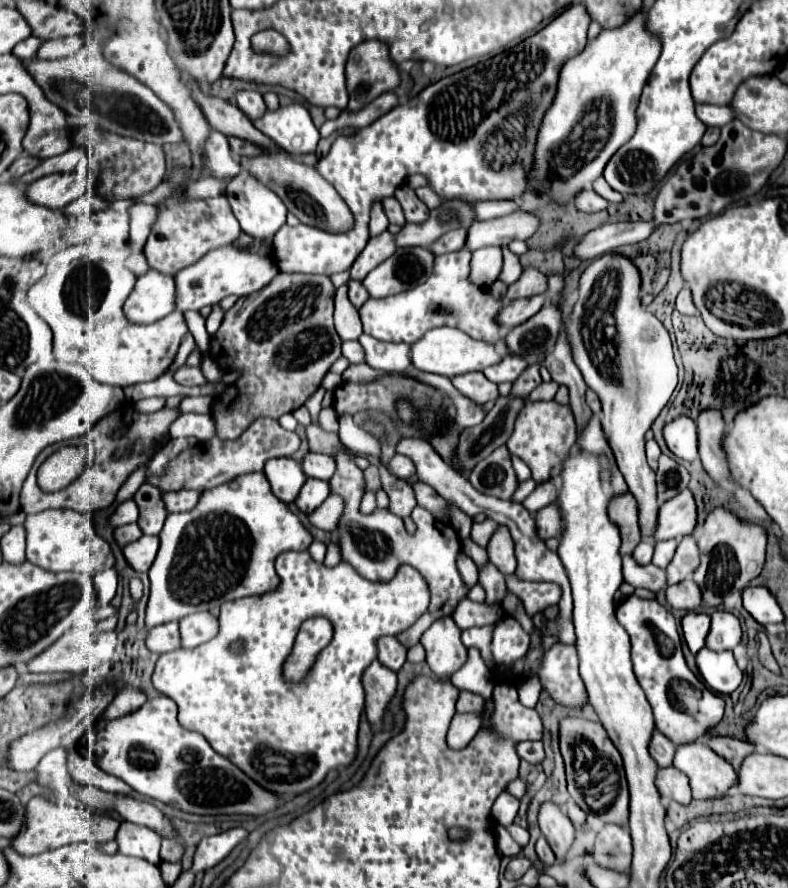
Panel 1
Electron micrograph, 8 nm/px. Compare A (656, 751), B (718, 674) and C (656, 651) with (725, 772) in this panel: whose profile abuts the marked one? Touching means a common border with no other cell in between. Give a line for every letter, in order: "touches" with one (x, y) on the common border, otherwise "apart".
A: touches (673, 754)
B: apart
C: touches (688, 741)

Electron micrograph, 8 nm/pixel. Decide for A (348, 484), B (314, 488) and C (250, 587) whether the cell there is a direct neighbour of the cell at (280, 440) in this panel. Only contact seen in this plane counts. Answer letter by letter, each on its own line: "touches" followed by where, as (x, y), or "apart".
A: apart
B: apart
C: touches (232, 480)

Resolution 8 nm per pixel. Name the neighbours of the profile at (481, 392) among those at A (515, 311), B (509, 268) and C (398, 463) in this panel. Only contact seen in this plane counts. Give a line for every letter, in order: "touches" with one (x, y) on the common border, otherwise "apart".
A: apart
B: apart
C: apart

